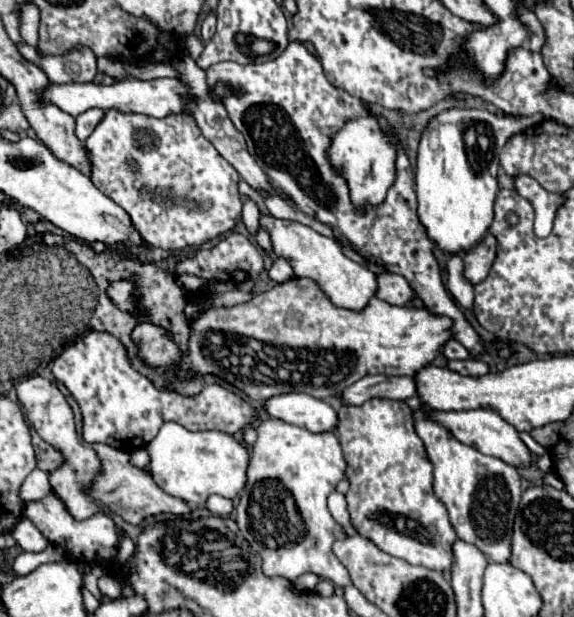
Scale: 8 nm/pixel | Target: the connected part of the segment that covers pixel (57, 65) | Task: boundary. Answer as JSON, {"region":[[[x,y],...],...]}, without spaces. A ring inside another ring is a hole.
{"region":[[[17,43],[19,53],[33,65],[37,65],[49,79],[49,83],[85,83],[97,75],[97,57],[89,47],[73,47],[63,55],[47,55],[27,43]]]}

